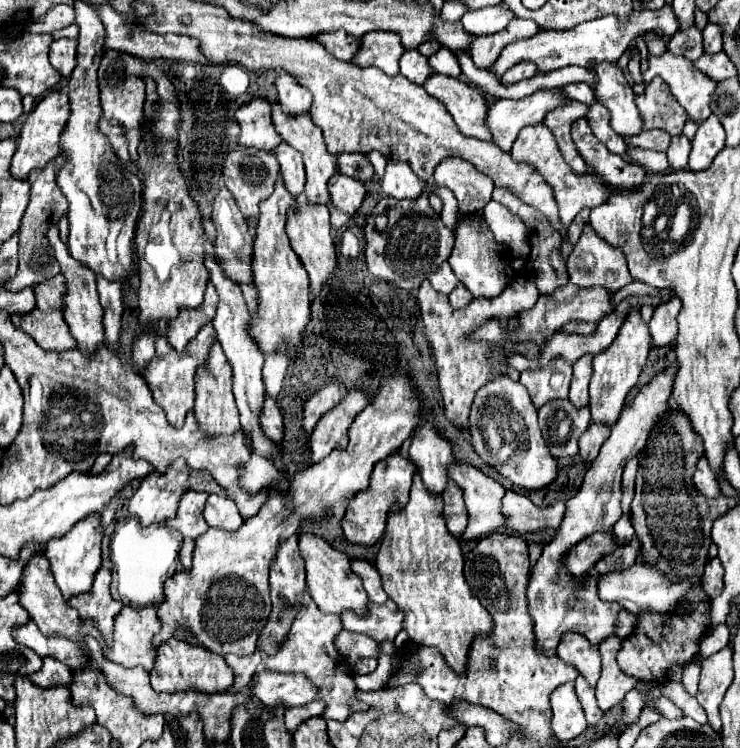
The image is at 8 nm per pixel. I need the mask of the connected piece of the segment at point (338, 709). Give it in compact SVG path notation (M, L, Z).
M308 590L300 596L300 602L304 608L296 614L296 618L292 622L288 642L276 656L266 658L266 668L276 670L276 672L302 672L308 678L312 678L312 682L316 682L316 686L320 686L320 700L328 702L328 710L324 712L326 720L332 718L332 720L342 722L342 720L348 720L348 716L354 712L368 710L370 706L356 698L358 688L354 684L352 666L344 660L344 656L336 650L336 644L334 644L338 632L342 630L340 616L322 614Z

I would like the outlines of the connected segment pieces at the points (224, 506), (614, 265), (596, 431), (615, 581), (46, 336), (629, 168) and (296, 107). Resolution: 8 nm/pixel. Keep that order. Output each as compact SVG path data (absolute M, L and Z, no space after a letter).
M212 494L206 502L204 520L212 528L220 528L220 530L228 530L228 532L236 532L244 522L240 518L240 512L236 510L236 506L232 506L232 502L228 502L228 498L216 496L216 494Z
M588 224L584 228L578 244L574 246L574 250L570 254L570 282L576 284L576 286L582 286L582 288L600 284L600 286L606 286L612 292L618 292L620 288L624 288L626 284L632 282L632 276L628 272L626 258L624 258L622 250L606 244L604 240L600 240L598 234Z
M590 424L590 428L580 436L580 458L584 462L592 462L598 456L600 446L608 440L608 436L610 436L608 426Z
M638 560L634 566L622 570L622 574L618 572L612 572L612 574L606 574L598 580L598 596L600 600L604 602L618 602L620 606L624 606L628 612L632 614L640 614L640 612L668 612L668 610L674 610L674 606L678 604L678 600L686 594L686 590L690 590L692 586L692 580L686 578L682 582L672 582L668 574L652 568L652 566L646 566L642 560Z
M58 274L40 286L34 286L38 306L22 316L20 328L30 334L40 348L44 350L72 350L76 348L76 340L72 338L68 324L64 320L64 294L66 294L66 278Z
M584 118L572 126L572 138L588 168L596 172L608 186L616 190L632 190L644 182L646 170L638 164L626 162L622 156L608 152L602 142L596 142Z
M282 72L276 78L276 88L278 88L278 102L284 114L298 116L310 110L310 104L312 104L310 90L304 90L300 84L296 84L290 74Z

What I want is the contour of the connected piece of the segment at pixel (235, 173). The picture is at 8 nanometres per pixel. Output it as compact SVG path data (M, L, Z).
M242 148L242 150L234 150L234 152L228 154L226 164L224 164L226 188L232 192L240 212L244 214L244 218L254 220L258 216L258 204L272 194L278 172L280 172L280 168L278 168L278 162L276 162L274 154L268 154L264 150Z

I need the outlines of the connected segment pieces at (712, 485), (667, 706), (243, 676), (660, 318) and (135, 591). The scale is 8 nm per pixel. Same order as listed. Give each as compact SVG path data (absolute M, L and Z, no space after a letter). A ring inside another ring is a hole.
M702 456L696 464L696 472L694 472L694 486L700 494L704 494L706 498L716 498L720 496L720 486L716 480L716 474L712 474L712 468L708 466L708 460Z
M658 698L658 700L656 700L656 706L662 710L662 716L666 716L666 718L682 718L682 716L684 716L684 712L682 712L676 704L672 704L670 700L666 700L666 698L664 698L662 702L660 702L660 698Z
M254 652L252 656L244 656L244 658L226 654L224 658L226 658L228 666L232 666L234 672L236 672L234 684L232 684L232 690L234 692L240 692L242 688L246 688L252 682L252 676L256 672L260 672L260 668L262 668L262 660L260 660L260 654L258 652Z
M672 296L672 300L660 304L654 310L648 328L650 328L652 340L656 346L666 346L676 338L676 330L678 330L676 316L678 316L678 312L680 312L680 298L678 296Z
M130 518L118 524L116 534L110 542L110 560L112 560L112 598L120 600L126 606L148 606L164 602L164 582L170 574L178 572L178 552L182 546L182 536L168 528L166 524L152 524L142 528L136 518Z

